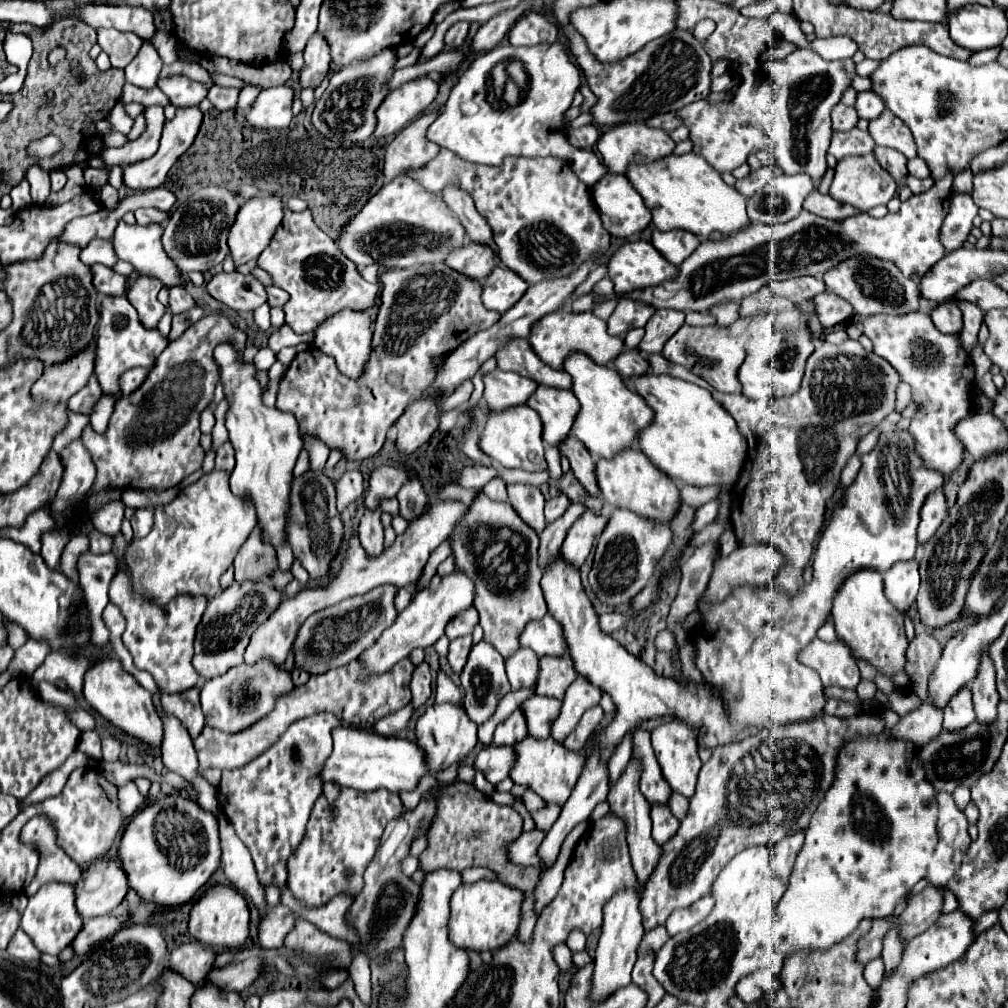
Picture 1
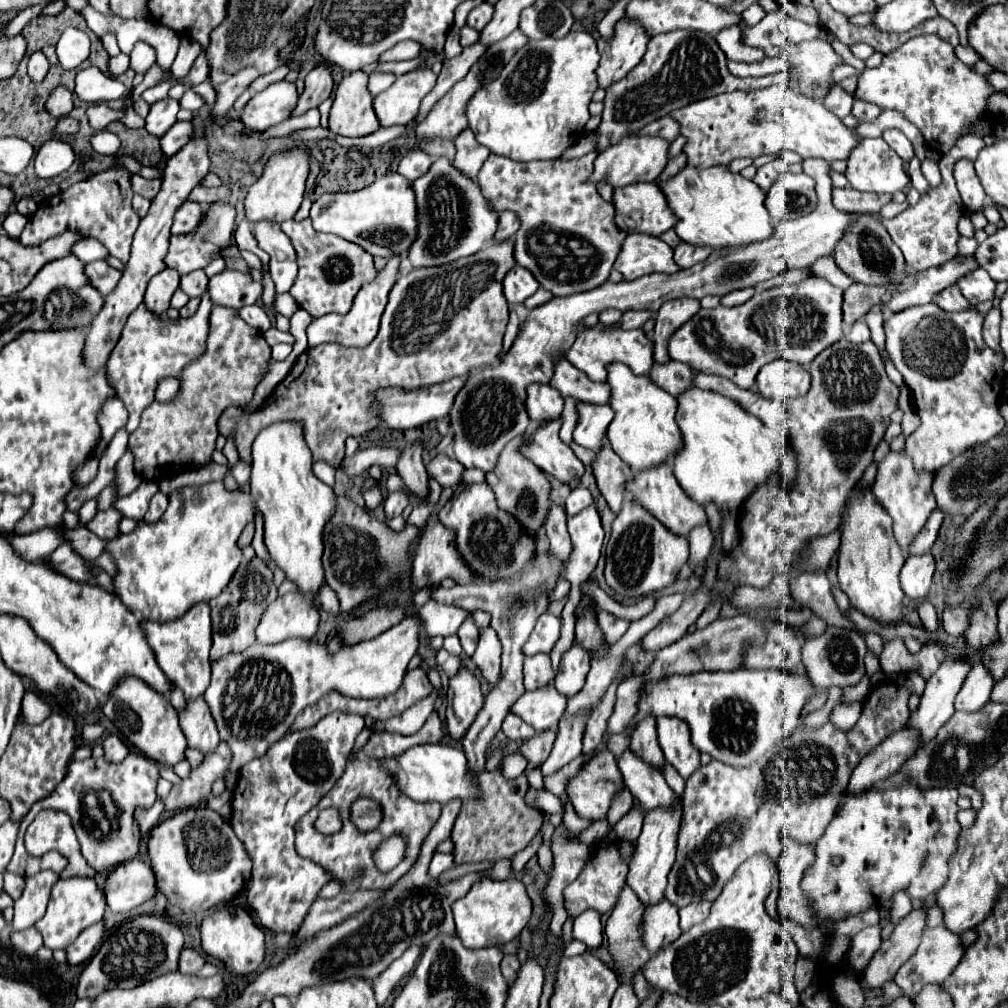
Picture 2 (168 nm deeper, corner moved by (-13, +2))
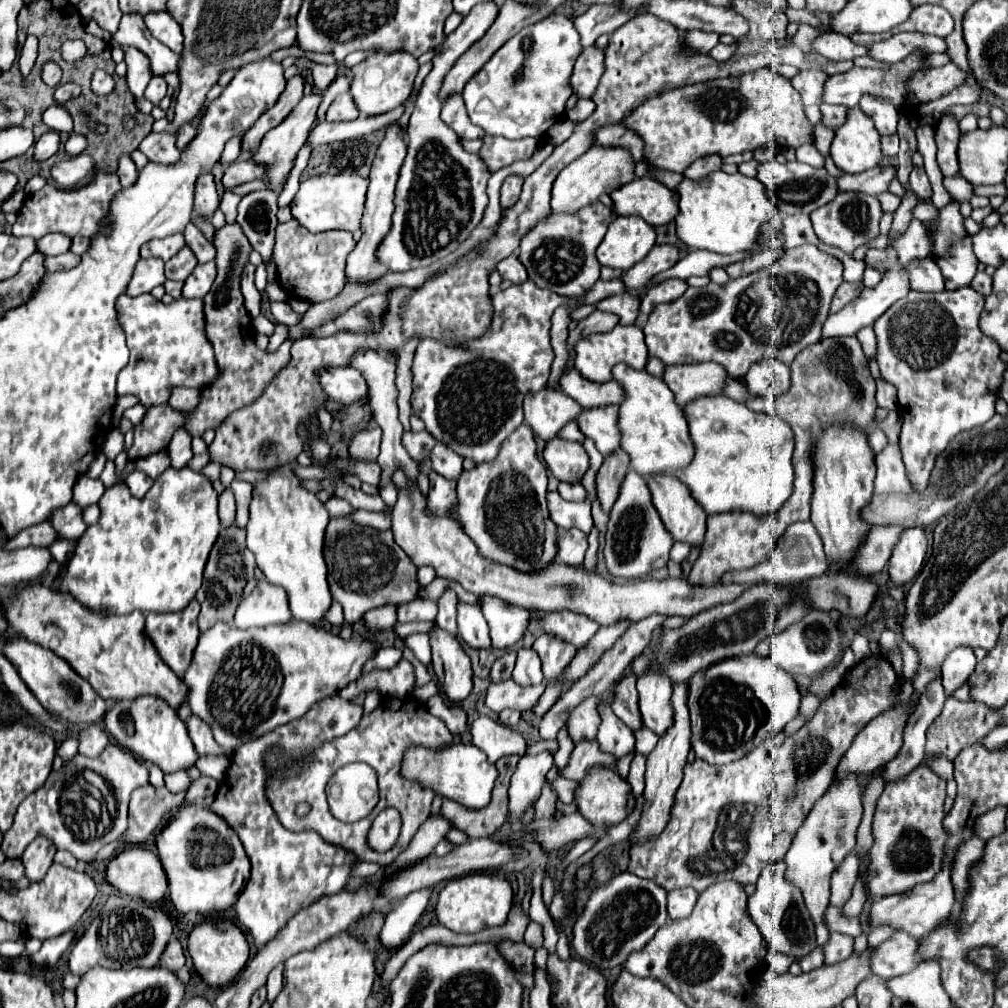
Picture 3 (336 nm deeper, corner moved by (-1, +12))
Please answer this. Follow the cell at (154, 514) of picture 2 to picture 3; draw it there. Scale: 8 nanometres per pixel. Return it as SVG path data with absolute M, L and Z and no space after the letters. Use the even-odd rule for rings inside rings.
M137 470L137 472L131 472L131 474L127 476L125 484L129 486L129 490L131 490L131 494L133 494L135 498L143 498L143 496L149 492L153 480L151 480L145 472Z

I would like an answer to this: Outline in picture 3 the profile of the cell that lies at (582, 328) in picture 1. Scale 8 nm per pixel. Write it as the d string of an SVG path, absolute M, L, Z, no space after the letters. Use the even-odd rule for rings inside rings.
M617 324L611 332L605 334L589 334L581 338L575 346L575 368L589 380L593 382L607 382L611 380L611 366L617 362L623 362L635 370L643 370L647 364L647 346L643 340L643 330L637 324L631 326L621 326Z

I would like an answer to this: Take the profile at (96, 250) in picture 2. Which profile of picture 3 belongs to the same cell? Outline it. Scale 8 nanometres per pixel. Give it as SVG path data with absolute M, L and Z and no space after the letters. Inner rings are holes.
M47 234L37 240L37 250L45 256L57 256L65 254L71 248L71 238L65 234Z

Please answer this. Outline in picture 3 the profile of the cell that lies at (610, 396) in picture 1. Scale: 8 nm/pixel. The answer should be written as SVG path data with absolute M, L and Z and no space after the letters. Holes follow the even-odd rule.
M623 364L613 366L613 380L625 392L625 398L619 404L617 428L621 432L621 448L631 458L631 468L641 476L659 472L673 474L677 468L683 468L693 458L693 442L683 410L675 404L669 386L645 370L631 370Z

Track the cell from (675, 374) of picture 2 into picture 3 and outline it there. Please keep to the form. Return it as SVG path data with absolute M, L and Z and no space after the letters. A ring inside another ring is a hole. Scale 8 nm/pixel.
M715 362L687 364L687 366L665 366L663 380L673 390L677 404L685 406L691 398L721 394L727 372Z

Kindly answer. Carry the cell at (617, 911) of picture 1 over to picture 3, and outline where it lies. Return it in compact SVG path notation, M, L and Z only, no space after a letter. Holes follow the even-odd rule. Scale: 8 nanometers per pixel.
M677 684L673 690L673 704L675 704L675 726L671 726L671 730L667 730L667 734L663 738L659 738L655 750L651 756L647 756L647 770L645 770L645 790L643 790L643 810L641 810L641 818L635 824L633 832L627 838L627 846L639 846L643 842L649 842L653 838L657 838L665 826L667 820L671 816L671 806L675 804L675 794L677 788L683 780L683 766L687 762L687 752L691 748L689 738L691 738L691 730L689 730L689 710L687 710L687 684Z

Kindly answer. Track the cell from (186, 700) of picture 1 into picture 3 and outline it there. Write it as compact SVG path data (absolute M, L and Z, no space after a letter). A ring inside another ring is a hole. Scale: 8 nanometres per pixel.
M191 714L191 716L185 720L185 724L187 724L189 738L191 738L197 754L221 754L219 744L213 740L211 728L209 728L201 718L197 718L195 714Z

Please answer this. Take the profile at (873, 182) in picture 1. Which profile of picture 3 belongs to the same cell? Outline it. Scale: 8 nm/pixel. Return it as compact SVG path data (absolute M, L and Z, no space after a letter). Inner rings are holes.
M851 108L847 122L835 130L831 158L847 174L861 174L881 164L881 136L859 108Z

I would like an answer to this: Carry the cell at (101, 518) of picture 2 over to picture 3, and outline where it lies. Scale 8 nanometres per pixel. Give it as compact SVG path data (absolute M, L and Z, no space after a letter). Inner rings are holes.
M75 502L63 506L63 510L55 510L55 518L49 518L49 522L59 530L61 538L77 540L87 530L87 524L83 520L83 508Z

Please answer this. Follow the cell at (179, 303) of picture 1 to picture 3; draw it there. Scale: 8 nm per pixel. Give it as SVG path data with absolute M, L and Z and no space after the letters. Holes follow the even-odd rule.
M185 246L179 254L175 254L175 258L171 258L169 262L165 262L165 276L169 280L185 280L193 268L197 266L197 260L193 256L193 252L189 250L189 246Z

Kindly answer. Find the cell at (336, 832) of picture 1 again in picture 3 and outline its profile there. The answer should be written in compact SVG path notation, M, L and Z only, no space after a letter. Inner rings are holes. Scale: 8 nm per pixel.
M411 696L407 700L397 700L397 698L383 700L383 704L375 712L371 712L371 714L361 718L361 722L359 722L359 726L355 730L351 730L345 736L339 736L339 738L335 738L331 742L325 742L319 750L315 750L311 754L311 758L305 764L289 764L287 762L289 770L285 770L285 762L277 756L277 750L273 750L267 760L269 760L269 764L273 768L277 768L277 774L273 778L271 788L267 790L267 798L271 800L281 824L287 830L293 830L293 832L317 832L325 842L353 852L359 860L375 862L381 868L387 868L387 866L391 866L395 862L395 858L403 850L407 850L411 838L421 828L425 818L429 816L431 802L433 802L433 796L435 796L431 790L425 790L419 784L407 782L405 778L399 776L403 750L407 746L411 746L411 744L423 744L427 748L443 748L445 744L451 744L451 740L453 740L453 736L447 730L445 722L441 718L429 714L423 706L415 706ZM351 762L369 764L377 772L377 778L379 778L379 804L359 824L357 822L355 824L343 824L343 822L335 820L331 816L331 812L329 812L327 800L325 800L325 786L331 780L331 776L339 768L343 768L345 764L351 764ZM299 802L309 802L313 806L311 812L305 818L297 818L295 816L295 806ZM387 806L393 806L393 808L399 810L401 820L403 820L403 828L401 828L401 836L399 836L395 848L385 852L385 854L377 854L377 852L367 848L367 830L371 828L375 816L381 810L385 810Z

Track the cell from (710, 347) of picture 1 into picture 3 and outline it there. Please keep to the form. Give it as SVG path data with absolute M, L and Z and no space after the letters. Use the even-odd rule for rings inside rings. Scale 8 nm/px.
M805 244L783 252L779 256L779 262L773 262L771 266L755 274L735 278L725 286L709 282L705 288L689 288L677 302L655 306L655 310L647 318L647 324L643 326L645 344L649 348L649 354L659 358L663 364L717 362L727 370L731 378L743 378L749 366L759 362L761 358L777 358L785 364L791 364L803 348L821 340L821 328L829 316L831 298L841 282L841 262L835 256L817 250L813 244Z

